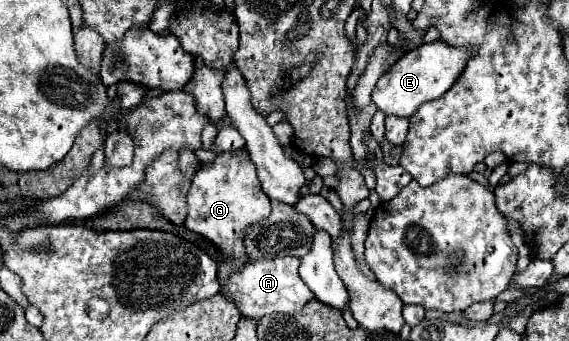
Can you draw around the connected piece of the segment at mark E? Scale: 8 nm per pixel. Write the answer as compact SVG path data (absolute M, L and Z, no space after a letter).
M432 41L424 43L418 49L412 49L406 53L406 57L400 57L388 73L384 73L374 91L372 91L372 101L380 111L386 115L396 115L396 117L410 117L418 111L418 107L426 101L434 101L442 97L456 81L460 71L464 69L470 53L464 49L452 49L450 45L442 45L442 41Z

